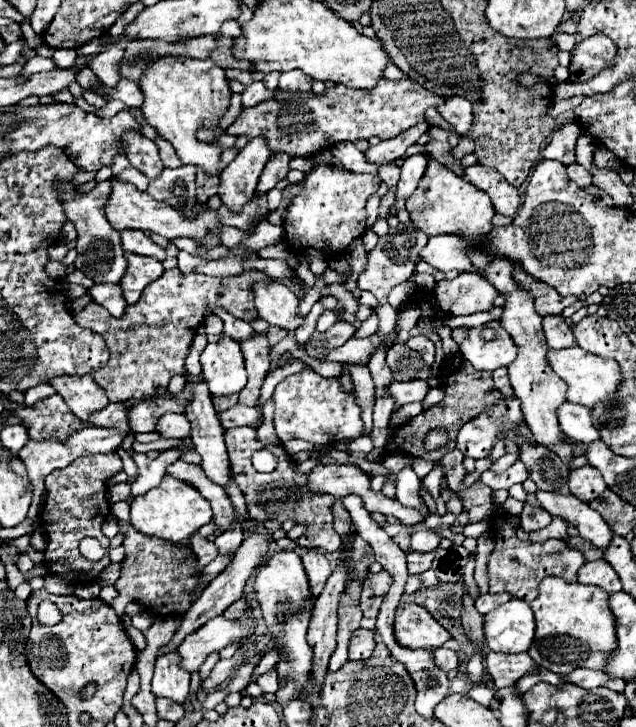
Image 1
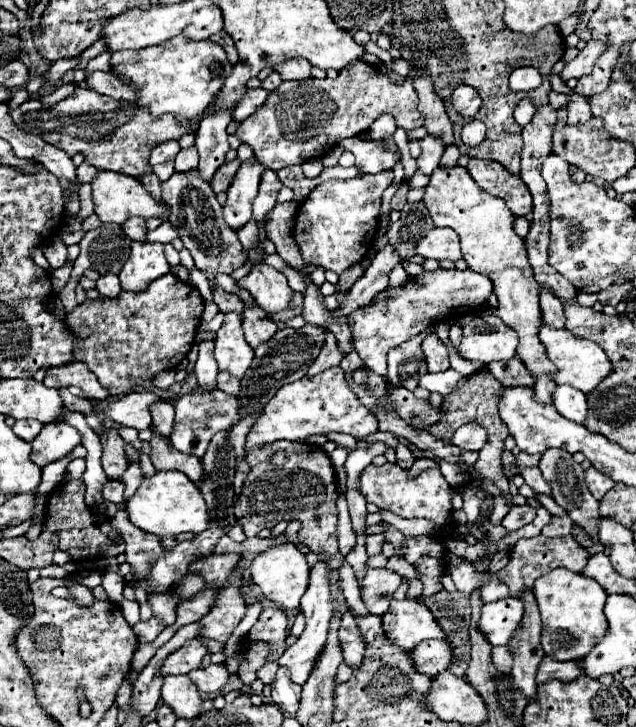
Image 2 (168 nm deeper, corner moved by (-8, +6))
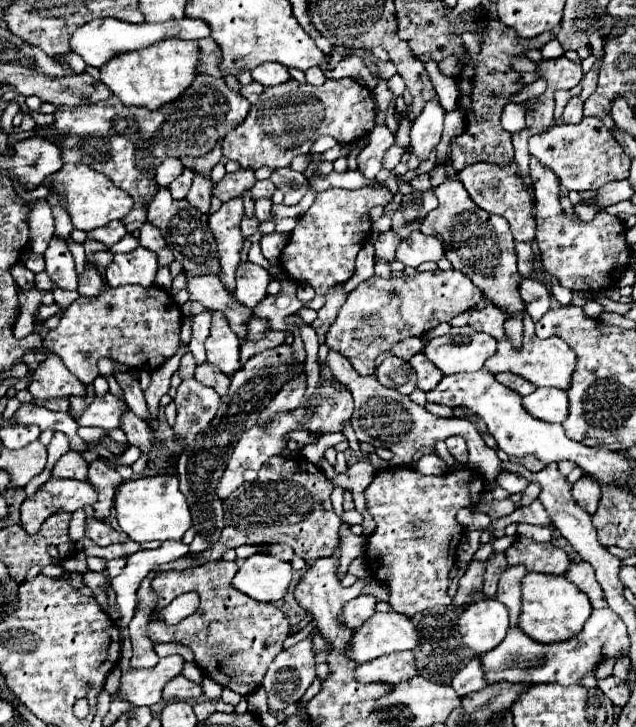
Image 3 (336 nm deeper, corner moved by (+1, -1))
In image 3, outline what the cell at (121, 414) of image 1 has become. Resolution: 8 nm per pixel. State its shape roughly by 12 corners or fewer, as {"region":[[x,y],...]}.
{"region":[[104,457],[88,465],[88,481],[98,491],[96,519],[110,515],[122,477]]}

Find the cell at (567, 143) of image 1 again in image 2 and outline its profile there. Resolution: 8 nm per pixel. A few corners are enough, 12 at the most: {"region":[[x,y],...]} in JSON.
{"region":[[569,94],[567,122],[583,124],[591,120],[589,100],[585,96]]}

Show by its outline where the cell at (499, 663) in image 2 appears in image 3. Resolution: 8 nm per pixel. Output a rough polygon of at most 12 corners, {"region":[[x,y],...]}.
{"region":[[474,657],[452,679],[460,697],[480,691],[484,679],[482,659]]}

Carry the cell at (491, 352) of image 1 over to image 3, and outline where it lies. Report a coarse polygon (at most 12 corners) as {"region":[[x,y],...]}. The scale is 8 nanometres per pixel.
{"region":[[454,327],[424,355],[444,373],[472,373],[496,353],[488,333]]}

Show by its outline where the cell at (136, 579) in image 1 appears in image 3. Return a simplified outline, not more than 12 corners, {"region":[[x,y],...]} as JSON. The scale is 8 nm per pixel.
{"region":[[86,521],[86,537],[100,547],[124,543],[126,533],[106,521]]}

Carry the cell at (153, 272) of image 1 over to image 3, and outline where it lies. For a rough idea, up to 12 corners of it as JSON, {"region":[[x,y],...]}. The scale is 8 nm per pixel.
{"region":[[138,247],[114,255],[108,287],[152,287],[154,251]]}

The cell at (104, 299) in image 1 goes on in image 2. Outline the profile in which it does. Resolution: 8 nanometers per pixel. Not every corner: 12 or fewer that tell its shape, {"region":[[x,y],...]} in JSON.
{"region":[[105,274],[97,288],[105,298],[115,298],[121,292],[119,278]]}

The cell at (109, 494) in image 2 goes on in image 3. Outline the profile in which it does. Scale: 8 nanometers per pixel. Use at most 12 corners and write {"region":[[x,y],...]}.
{"region":[[48,479],[22,503],[22,527],[38,533],[56,511],[74,513],[94,505],[88,481]]}

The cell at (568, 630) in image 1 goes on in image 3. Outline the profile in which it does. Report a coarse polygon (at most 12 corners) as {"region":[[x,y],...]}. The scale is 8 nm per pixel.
{"region":[[562,575],[522,579],[518,627],[538,643],[578,637],[592,605]]}

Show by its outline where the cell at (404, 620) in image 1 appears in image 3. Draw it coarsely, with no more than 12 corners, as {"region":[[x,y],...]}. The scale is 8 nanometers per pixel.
{"region":[[396,611],[356,629],[348,657],[366,663],[414,649],[418,631]]}

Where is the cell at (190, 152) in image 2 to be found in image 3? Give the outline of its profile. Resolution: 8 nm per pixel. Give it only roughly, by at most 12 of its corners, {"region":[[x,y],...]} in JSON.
{"region":[[192,169],[170,183],[174,199],[184,199],[192,185]]}

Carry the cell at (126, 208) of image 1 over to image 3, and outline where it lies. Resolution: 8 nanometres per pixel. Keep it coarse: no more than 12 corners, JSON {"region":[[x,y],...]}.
{"region":[[82,163],[46,181],[86,233],[124,219],[126,191]]}

